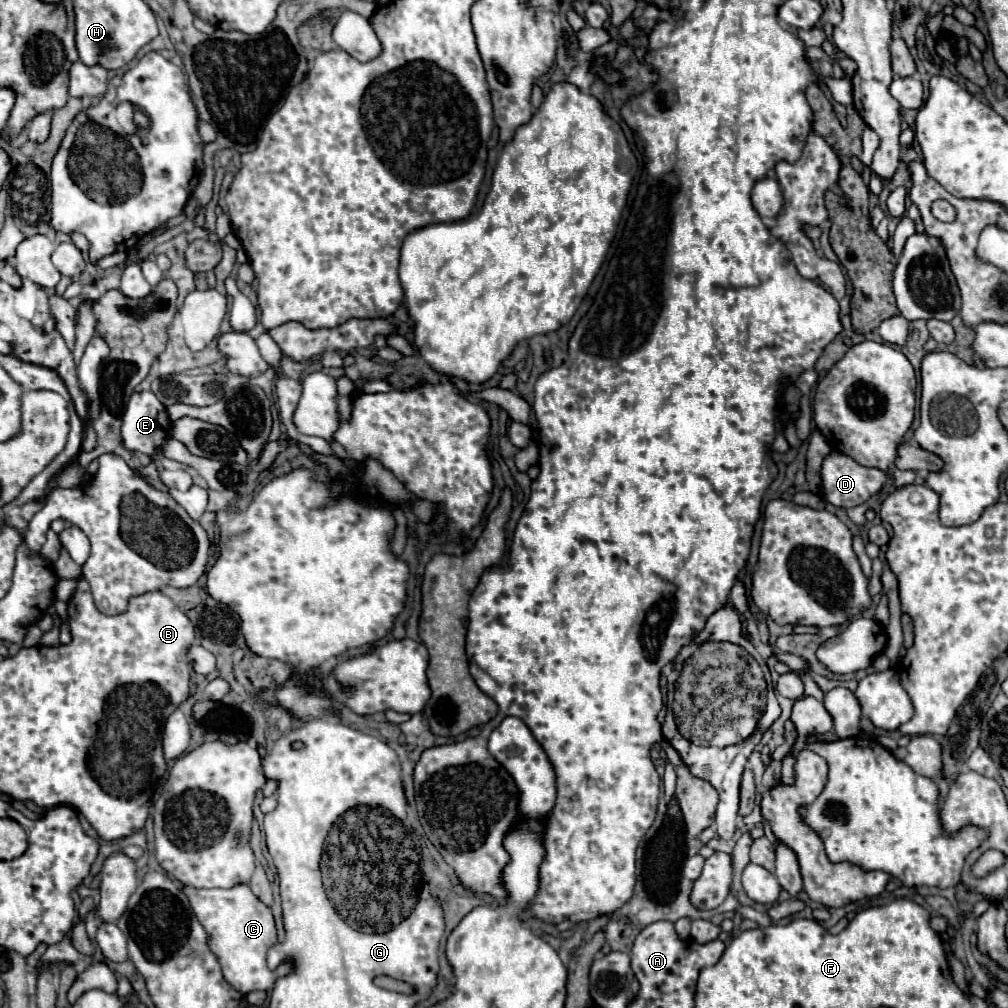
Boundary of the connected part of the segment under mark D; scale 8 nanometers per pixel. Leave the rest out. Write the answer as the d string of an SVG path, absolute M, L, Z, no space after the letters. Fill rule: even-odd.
M832 452L822 464L822 494L840 508L852 508L880 492L886 474L876 468L864 468L846 454Z

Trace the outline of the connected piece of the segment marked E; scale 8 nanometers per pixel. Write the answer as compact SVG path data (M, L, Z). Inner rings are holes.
M134 392L124 414L122 438L124 446L132 452L142 452L154 456L160 452L160 446L166 440L170 430L170 420L166 408L158 398L148 392Z

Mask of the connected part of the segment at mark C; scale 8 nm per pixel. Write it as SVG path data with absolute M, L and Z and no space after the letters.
M246 884L234 888L184 888L194 914L210 934L210 950L218 956L224 978L242 994L252 990L270 990L276 982L276 974L266 966L266 952L276 944L274 916L266 904L262 904Z

